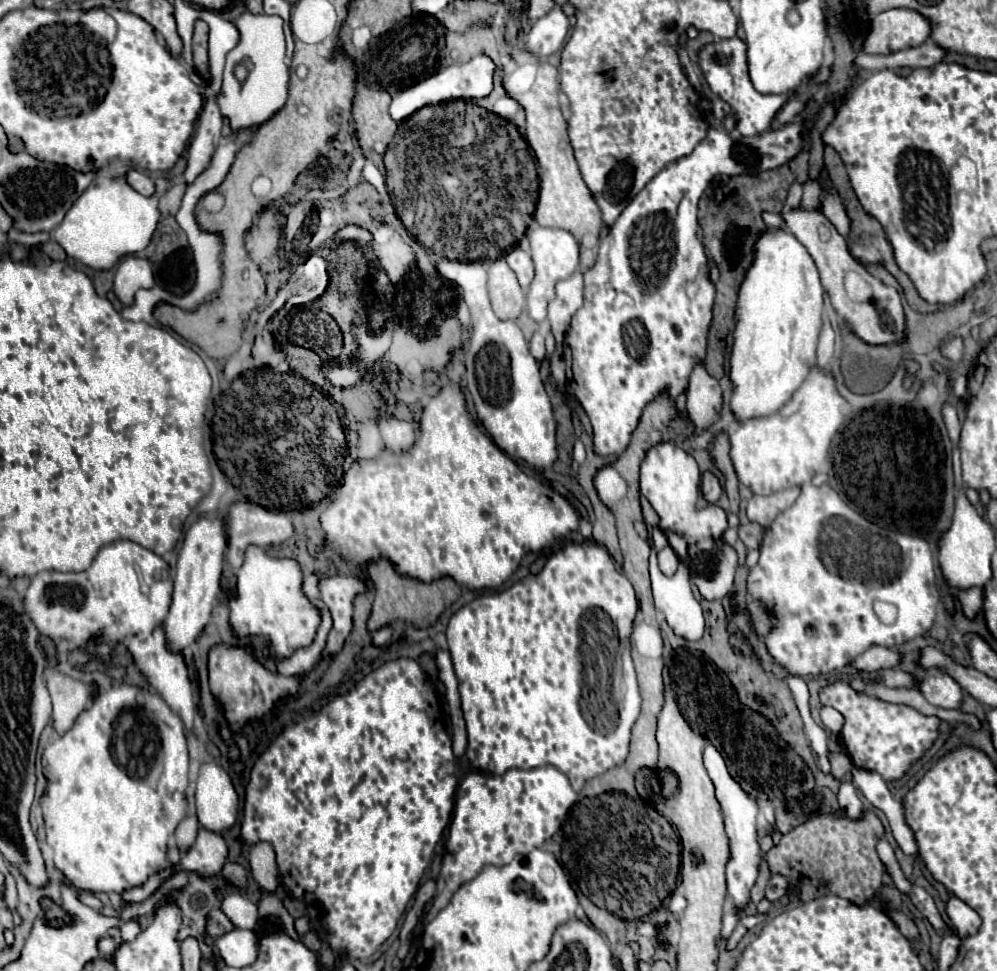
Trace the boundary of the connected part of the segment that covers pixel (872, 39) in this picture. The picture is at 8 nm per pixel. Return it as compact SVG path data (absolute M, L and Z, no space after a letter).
M889 9L873 17L865 53L891 55L901 49L923 45L933 31L933 23L915 9Z

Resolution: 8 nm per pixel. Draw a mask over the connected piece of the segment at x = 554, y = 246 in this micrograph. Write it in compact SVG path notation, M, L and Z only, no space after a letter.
M535 227L527 233L531 241L531 257L535 263L535 279L527 289L527 311L535 321L547 319L547 305L555 297L555 285L561 279L571 277L579 265L579 243L575 237L563 229L549 229L549 227Z

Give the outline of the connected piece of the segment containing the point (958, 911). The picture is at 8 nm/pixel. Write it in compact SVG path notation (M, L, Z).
M951 897L947 901L947 915L949 915L951 923L955 925L961 939L975 935L981 927L981 917L967 903L959 901L957 897Z

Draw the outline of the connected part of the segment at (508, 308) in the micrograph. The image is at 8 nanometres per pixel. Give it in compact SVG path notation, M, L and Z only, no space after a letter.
M505 259L489 261L489 297L493 311L503 321L515 321L525 305L525 291L519 287L515 273L509 269Z

